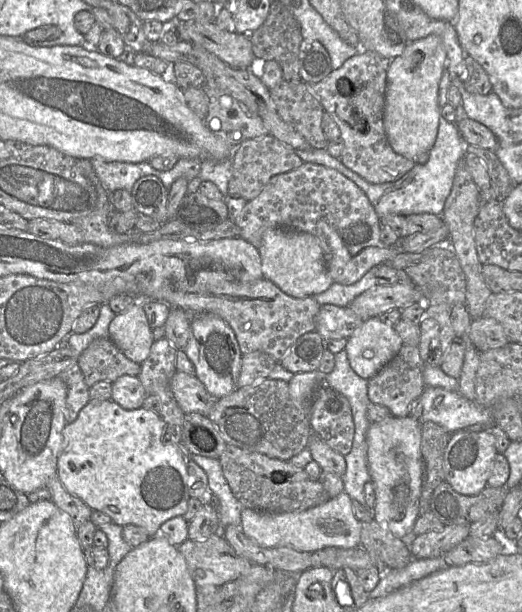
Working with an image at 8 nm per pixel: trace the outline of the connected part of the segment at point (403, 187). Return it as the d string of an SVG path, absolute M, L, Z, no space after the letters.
M441 116L436 141L428 152L428 161L424 164L415 163L415 166L401 179L395 182L382 184L367 182L358 174L347 168L340 159L332 157L326 149L298 149L295 150L295 153L303 163L314 163L326 166L336 170L351 180L365 193L379 218L383 218L387 215L401 215L406 217L408 215L422 213L441 216L446 199L452 190L458 165L466 154L465 145L466 143L462 139L456 124L448 122Z

